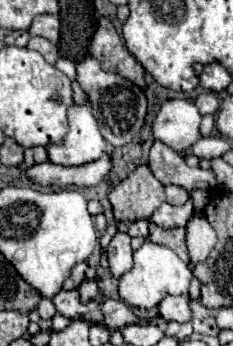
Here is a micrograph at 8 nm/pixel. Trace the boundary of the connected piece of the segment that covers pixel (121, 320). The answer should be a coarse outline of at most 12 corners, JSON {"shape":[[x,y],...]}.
{"shape":[[104,300],[104,324],[162,324],[160,318],[142,318],[122,300]]}

